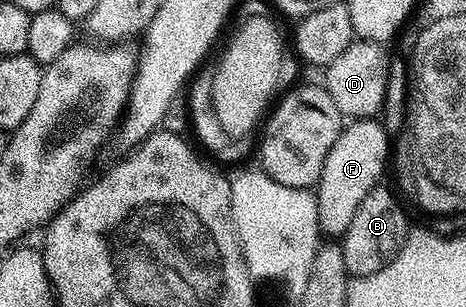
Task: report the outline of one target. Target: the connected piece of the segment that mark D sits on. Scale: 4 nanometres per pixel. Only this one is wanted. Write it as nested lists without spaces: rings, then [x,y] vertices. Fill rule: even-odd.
[[[353,40],[346,52],[323,71],[322,85],[345,119],[376,118],[383,108],[388,94],[388,54],[384,49],[379,42]]]

